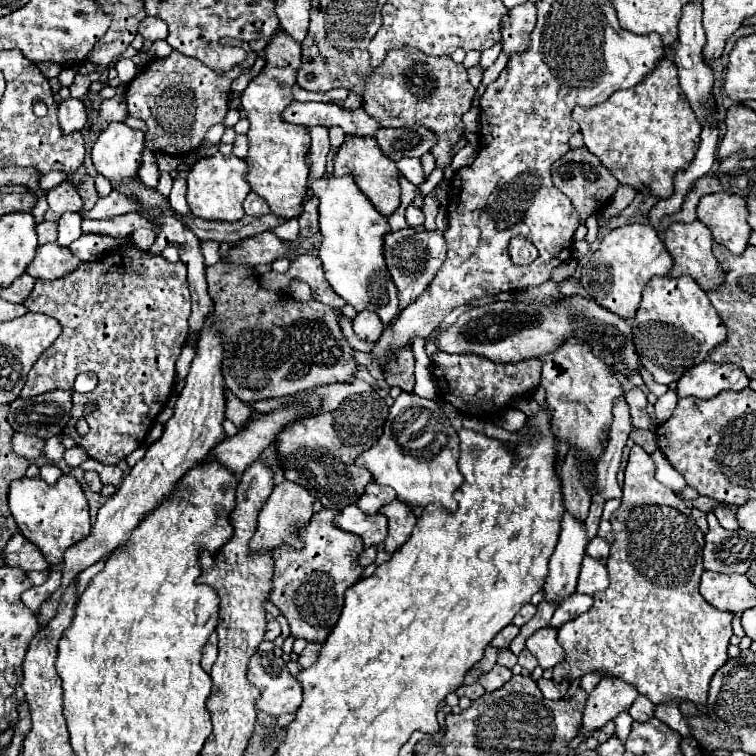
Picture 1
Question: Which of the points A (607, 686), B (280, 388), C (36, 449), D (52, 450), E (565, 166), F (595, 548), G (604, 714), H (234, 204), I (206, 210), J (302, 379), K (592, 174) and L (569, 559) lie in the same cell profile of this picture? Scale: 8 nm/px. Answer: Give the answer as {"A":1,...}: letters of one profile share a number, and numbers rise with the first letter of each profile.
{"A":1,"B":2,"C":3,"D":4,"E":5,"F":6,"G":1,"H":7,"I":7,"J":2,"K":5,"L":8}

